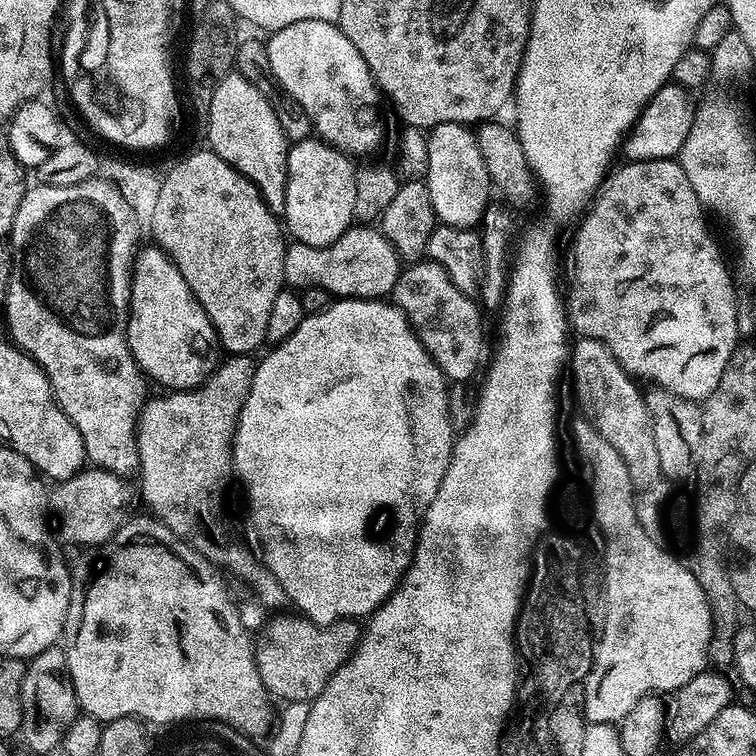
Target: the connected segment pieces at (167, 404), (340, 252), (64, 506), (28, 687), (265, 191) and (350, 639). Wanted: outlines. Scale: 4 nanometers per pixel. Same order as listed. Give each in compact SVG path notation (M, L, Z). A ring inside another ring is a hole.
M232 354L227 358L221 359L217 364L216 369L208 375L208 379L204 383L199 384L196 388L182 388L179 390L168 390L163 394L164 396L156 396L153 398L145 399L144 408L140 411L140 417L136 423L136 441L138 442L138 458L140 459L140 466L138 469L138 477L140 476L140 488L138 484L138 492L144 495L144 500L148 503L147 511L151 513L153 517L161 522L171 530L174 534L183 536L193 548L196 548L206 559L217 568L223 570L229 577L237 576L244 584L249 584L252 587L252 592L265 604L268 608L282 608L278 610L284 610L289 607L290 601L286 590L282 590L282 586L278 582L278 578L274 578L274 574L270 574L270 570L264 564L263 559L255 551L252 552L248 549L248 544L239 536L238 533L232 529L232 524L228 521L228 512L224 509L224 499L228 496L228 483L233 483L234 469L232 466L232 439L236 433L236 423L240 417L240 411L242 406L246 402L246 394L250 394L250 382L254 382L254 370L256 369L257 361L248 354Z
M376 226L347 228L325 248L292 242L282 252L282 280L285 285L296 290L322 287L336 298L378 300L387 297L395 293L401 271L402 257Z
M97 466L85 467L70 479L57 483L50 494L50 506L55 513L57 511L63 518L62 530L60 529L61 537L66 542L68 540L74 544L86 546L85 548L97 548L111 541L128 518L126 512L132 504L132 492L134 496L133 485L131 488L128 483L130 482L125 477L117 475L116 472Z
M53 646L27 661L28 669L22 678L22 722L19 735L24 736L32 752L50 752L59 749L66 730L75 722L78 705L72 679L66 666L63 647Z
M232 71L214 90L210 98L209 124L206 144L211 151L218 154L218 158L225 160L231 168L238 170L247 180L254 182L254 186L262 194L266 206L277 214L283 213L286 206L286 178L288 177L288 150L290 142L284 137L282 126L278 122L278 114L266 102L266 98L245 76Z
M282 614L278 620L272 620L268 624L268 629L264 632L264 641L259 641L256 648L256 665L258 674L262 674L262 682L268 687L269 693L277 701L291 702L293 700L307 700L309 702L316 699L318 694L330 682L330 678L347 662L356 651L357 645L362 639L362 628L356 620L338 620L335 624L322 625L313 624L311 620L303 615L292 615L294 618Z

